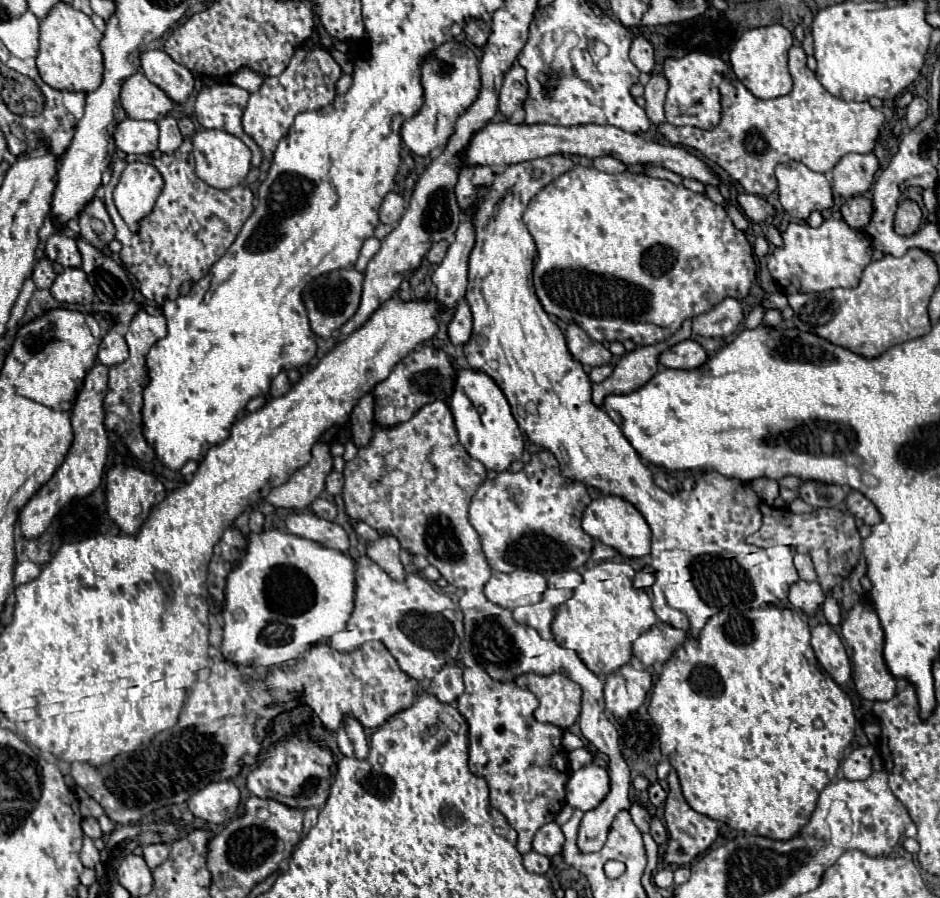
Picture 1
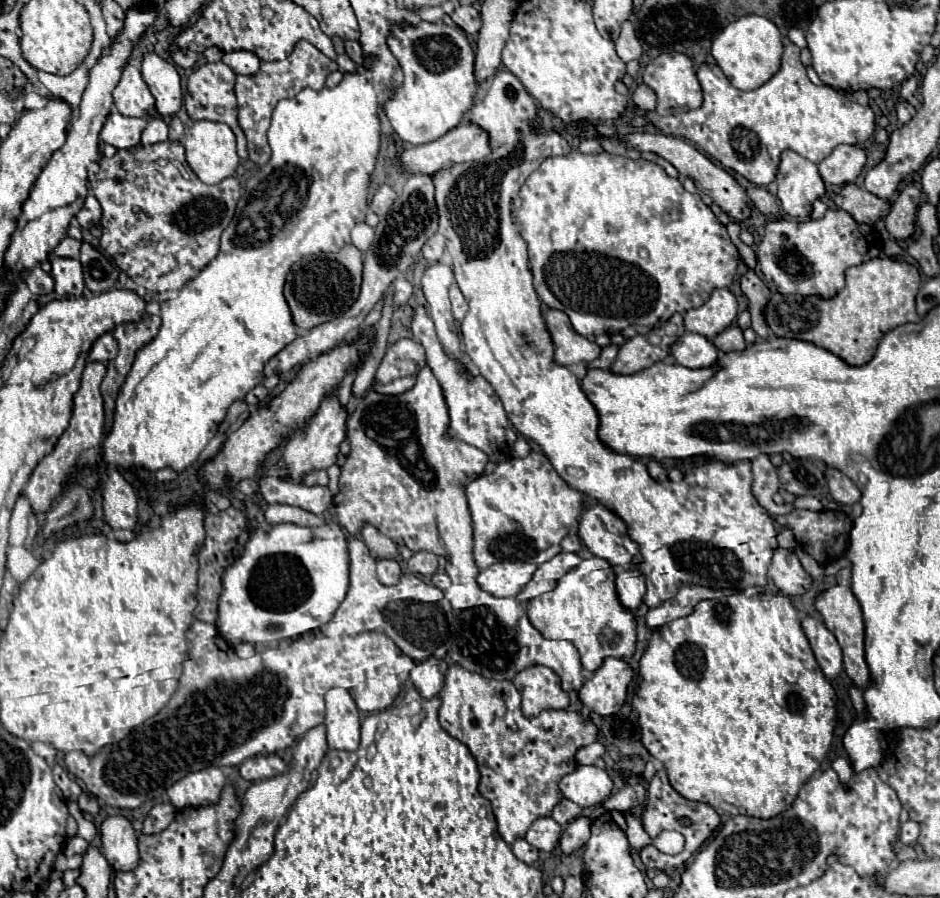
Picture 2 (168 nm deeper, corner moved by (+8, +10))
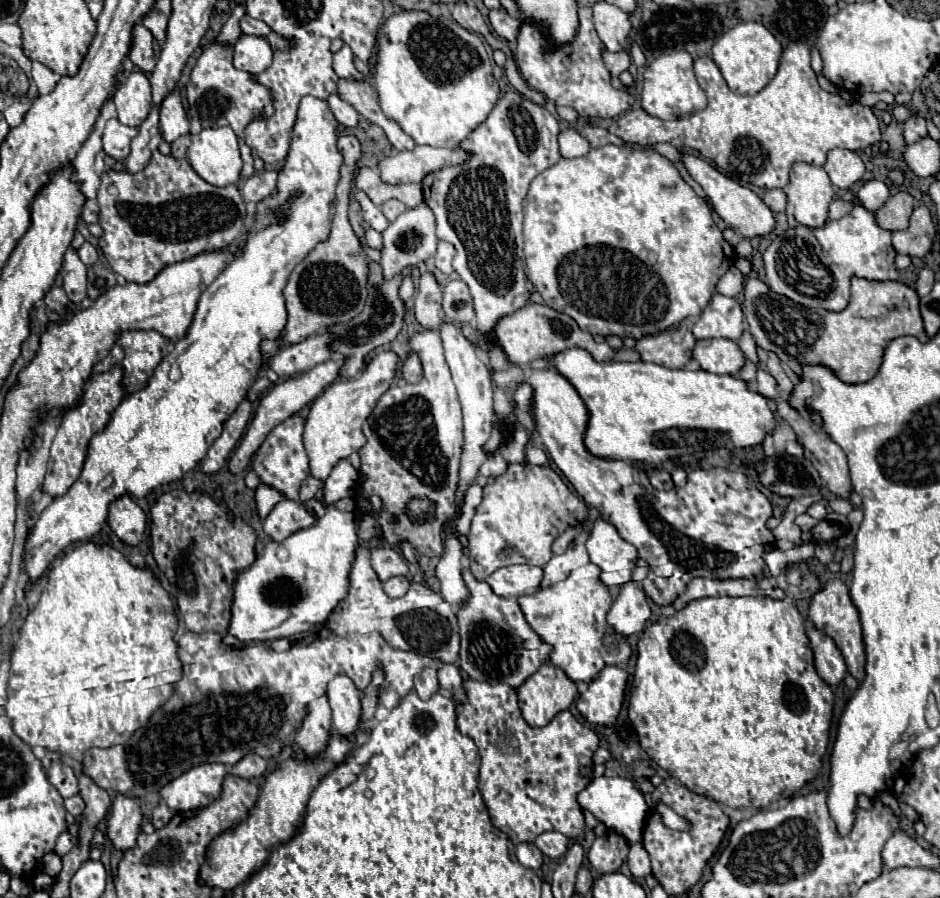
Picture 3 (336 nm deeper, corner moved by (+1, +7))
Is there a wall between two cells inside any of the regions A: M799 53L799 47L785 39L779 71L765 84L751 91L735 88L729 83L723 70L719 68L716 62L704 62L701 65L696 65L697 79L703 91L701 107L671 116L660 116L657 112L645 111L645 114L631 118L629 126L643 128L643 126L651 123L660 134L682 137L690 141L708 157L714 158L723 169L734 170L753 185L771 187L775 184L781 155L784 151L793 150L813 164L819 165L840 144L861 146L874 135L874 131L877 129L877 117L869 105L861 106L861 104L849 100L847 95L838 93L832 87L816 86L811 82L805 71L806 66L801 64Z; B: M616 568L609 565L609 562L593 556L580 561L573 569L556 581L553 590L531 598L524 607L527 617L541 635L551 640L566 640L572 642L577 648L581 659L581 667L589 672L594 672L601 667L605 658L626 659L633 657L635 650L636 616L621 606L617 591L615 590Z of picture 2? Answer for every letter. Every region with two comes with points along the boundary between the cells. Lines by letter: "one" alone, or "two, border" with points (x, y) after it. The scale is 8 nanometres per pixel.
A: one
B: one

